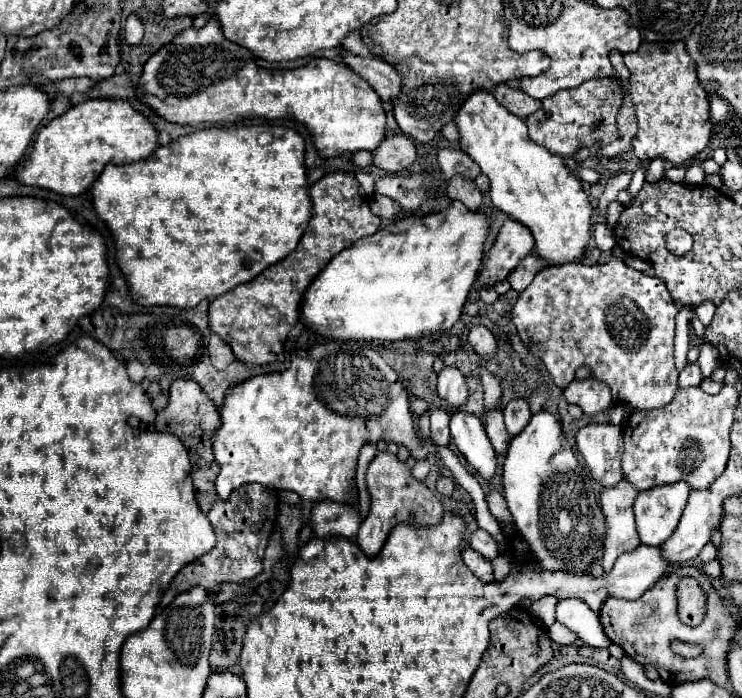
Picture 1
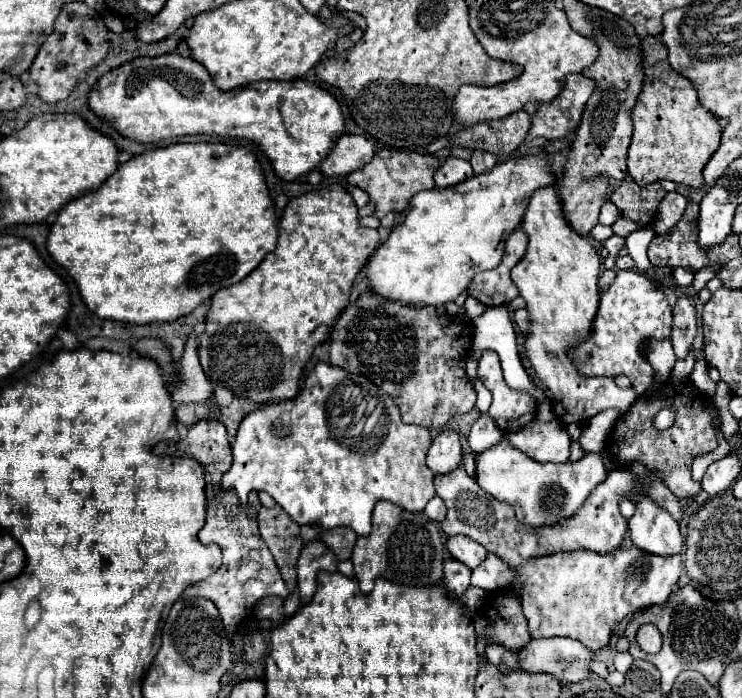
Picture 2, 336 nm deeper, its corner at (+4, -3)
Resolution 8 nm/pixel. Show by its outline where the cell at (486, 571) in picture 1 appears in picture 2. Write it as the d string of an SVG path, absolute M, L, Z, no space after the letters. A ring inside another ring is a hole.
M455 560L445 562L445 588L449 594L461 596L469 588L469 580L471 580L471 570L467 566Z

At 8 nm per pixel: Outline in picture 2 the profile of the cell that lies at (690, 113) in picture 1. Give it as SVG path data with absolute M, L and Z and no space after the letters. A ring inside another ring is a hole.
M647 36L643 40L643 88L633 106L633 140L629 146L627 172L637 186L649 186L659 180L673 180L689 188L701 188L703 166L715 154L721 142L717 116L701 106L689 78L677 74L667 62L667 50L661 40Z

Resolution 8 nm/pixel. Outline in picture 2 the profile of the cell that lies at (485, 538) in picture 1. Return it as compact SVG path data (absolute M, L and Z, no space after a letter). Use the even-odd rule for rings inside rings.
M451 536L449 540L447 540L447 550L449 550L449 554L455 558L455 560L459 560L459 562L463 562L467 568L477 568L483 560L485 560L485 556L487 556L487 550L479 544L479 542L475 542L475 540L471 540L471 538L467 538L467 536Z

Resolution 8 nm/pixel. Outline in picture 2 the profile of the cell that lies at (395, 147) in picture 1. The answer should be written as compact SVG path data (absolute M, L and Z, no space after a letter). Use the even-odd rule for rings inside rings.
M341 134L331 148L331 154L319 164L321 174L325 176L347 176L353 170L363 168L371 162L375 146L371 140L353 134Z

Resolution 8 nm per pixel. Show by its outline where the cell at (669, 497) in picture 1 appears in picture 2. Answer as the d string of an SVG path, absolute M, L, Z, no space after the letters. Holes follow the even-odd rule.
M635 488L635 514L629 520L631 540L637 548L657 554L657 556L675 556L683 550L683 538L675 518L657 506L649 496L639 494Z

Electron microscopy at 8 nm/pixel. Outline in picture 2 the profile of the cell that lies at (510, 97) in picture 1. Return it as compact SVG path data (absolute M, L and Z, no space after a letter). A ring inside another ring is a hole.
M519 110L507 118L503 118L499 124L489 126L489 122L481 122L475 126L475 130L461 130L453 136L451 144L489 150L495 156L509 156L513 154L527 138L527 132L531 128L531 118Z

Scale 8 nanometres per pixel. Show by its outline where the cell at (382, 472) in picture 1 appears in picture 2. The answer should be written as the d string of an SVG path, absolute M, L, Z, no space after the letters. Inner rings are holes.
M377 502L373 510L373 530L369 538L357 538L351 562L355 566L355 580L363 594L373 590L377 578L389 578L391 582L431 588L443 584L443 542L439 526L425 516L415 516L415 520L403 520L405 510L391 502Z

